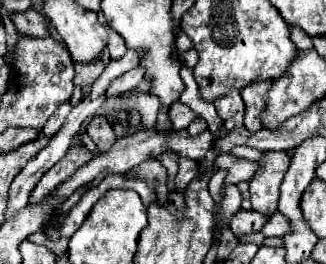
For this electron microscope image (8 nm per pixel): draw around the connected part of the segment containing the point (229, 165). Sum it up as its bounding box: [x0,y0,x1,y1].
[216,153,256,185]

